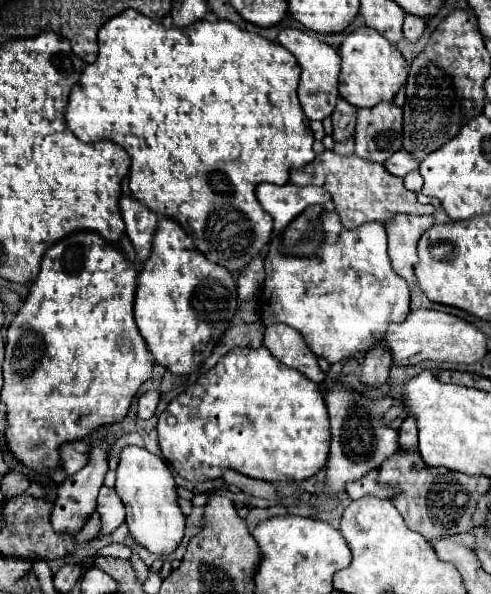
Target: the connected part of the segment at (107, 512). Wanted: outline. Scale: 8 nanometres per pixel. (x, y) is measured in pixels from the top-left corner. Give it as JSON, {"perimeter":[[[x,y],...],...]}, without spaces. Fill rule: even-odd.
{"perimeter":[[[103,486],[97,498],[97,512],[101,514],[103,530],[99,536],[113,532],[121,522],[125,522],[125,508],[117,498],[117,492],[113,488]]]}

